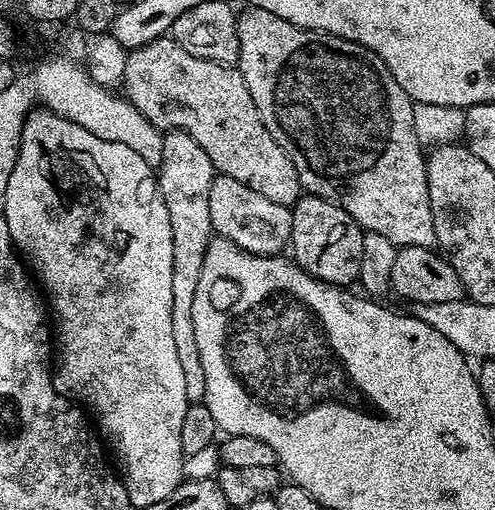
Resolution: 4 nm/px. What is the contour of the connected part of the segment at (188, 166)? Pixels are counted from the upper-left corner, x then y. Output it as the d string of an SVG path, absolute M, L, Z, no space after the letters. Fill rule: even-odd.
M164 132L163 142L165 147L161 150L157 176L165 207L169 207L169 227L173 227L173 339L181 371L185 371L187 400L199 403L205 398L205 371L202 370L201 351L197 349L197 335L193 333L193 299L197 299L197 283L201 279L207 245L213 239L209 187L217 174L201 143L188 133Z

